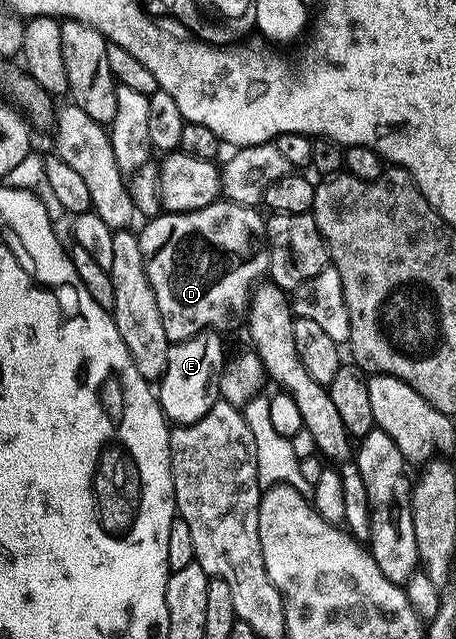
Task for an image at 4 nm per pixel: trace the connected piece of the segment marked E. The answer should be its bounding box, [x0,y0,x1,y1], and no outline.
[156,330,224,426]

